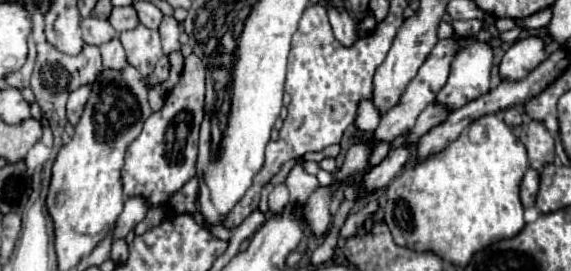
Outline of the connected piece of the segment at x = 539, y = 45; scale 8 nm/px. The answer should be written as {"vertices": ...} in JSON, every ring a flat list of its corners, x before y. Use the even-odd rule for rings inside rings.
{"vertices":[[527,36,517,40,503,56,501,60,501,76,509,80,521,80,525,74,529,74,533,68,537,68,543,60,547,58,545,54,545,42,539,36]]}

